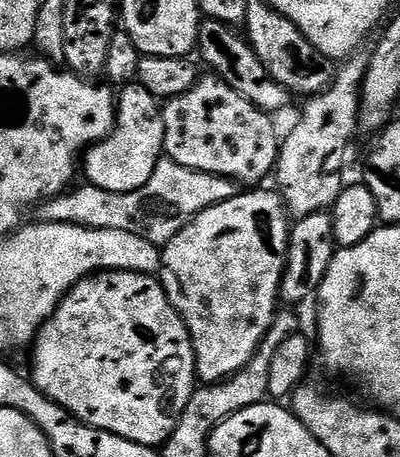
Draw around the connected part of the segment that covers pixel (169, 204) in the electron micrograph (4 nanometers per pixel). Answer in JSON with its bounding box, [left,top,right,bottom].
[32,156,239,248]

